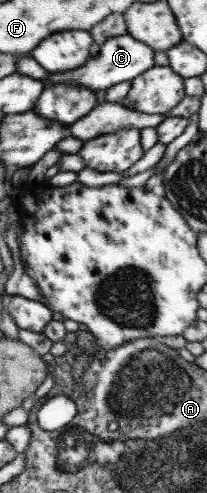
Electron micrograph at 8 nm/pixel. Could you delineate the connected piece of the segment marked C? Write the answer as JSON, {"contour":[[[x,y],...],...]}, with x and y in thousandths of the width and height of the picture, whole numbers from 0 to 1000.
{"contour":[[[618,69],[546,73],[512,79],[478,91],[478,103],[459,114],[435,112],[386,136],[329,142],[329,150],[232,150],[222,162],[203,160],[203,170],[222,176],[256,172],[343,172],[401,176],[435,185],[517,183],[580,166],[618,166],[657,158],[700,142],[734,136],[744,126],[739,101],[705,93],[696,85],[667,85]]]}

